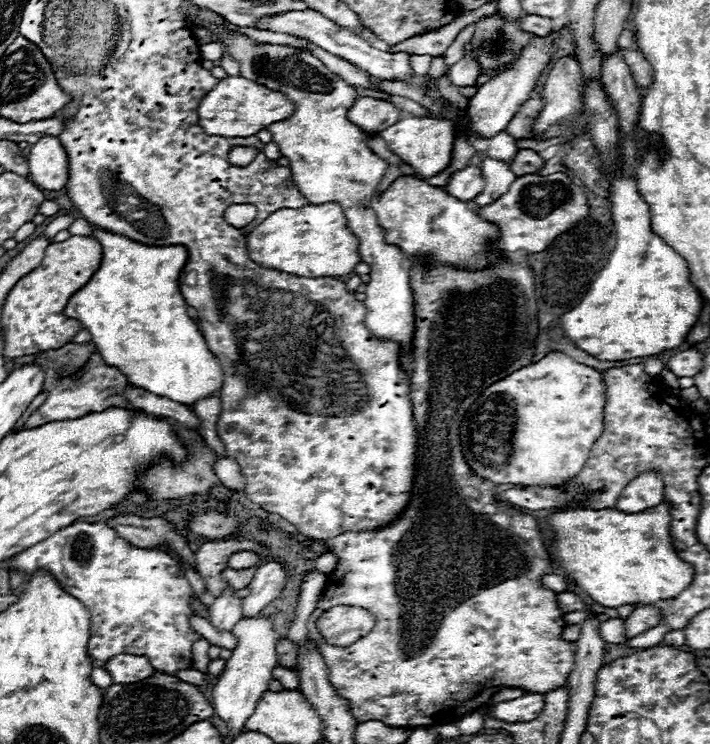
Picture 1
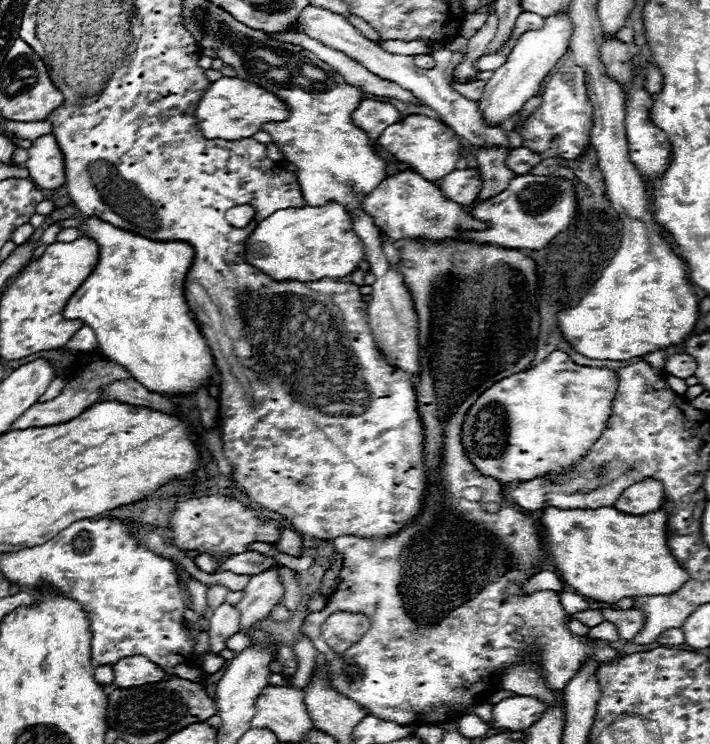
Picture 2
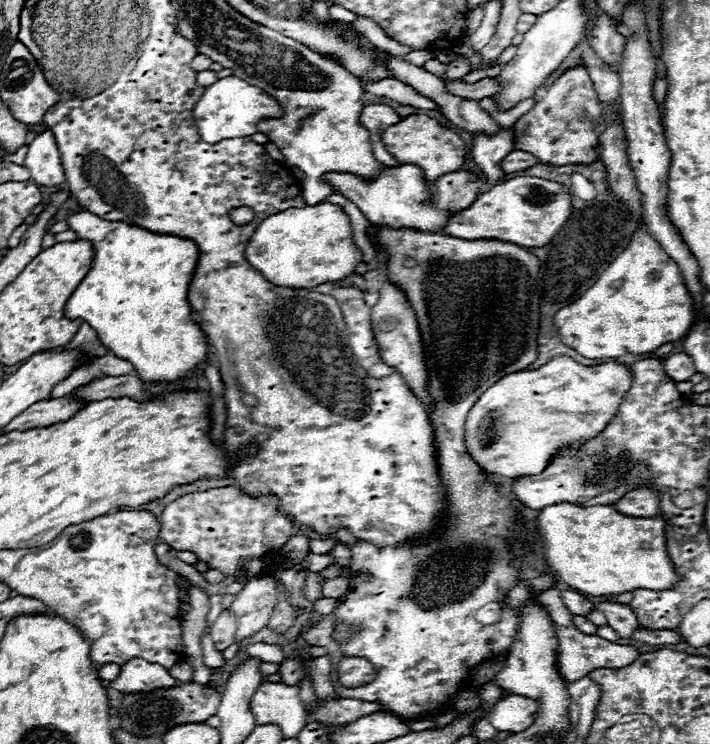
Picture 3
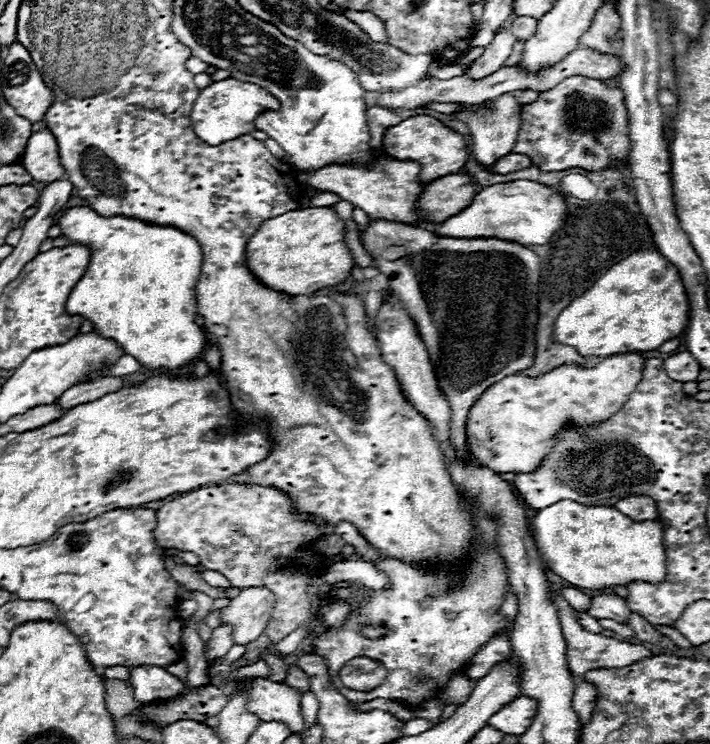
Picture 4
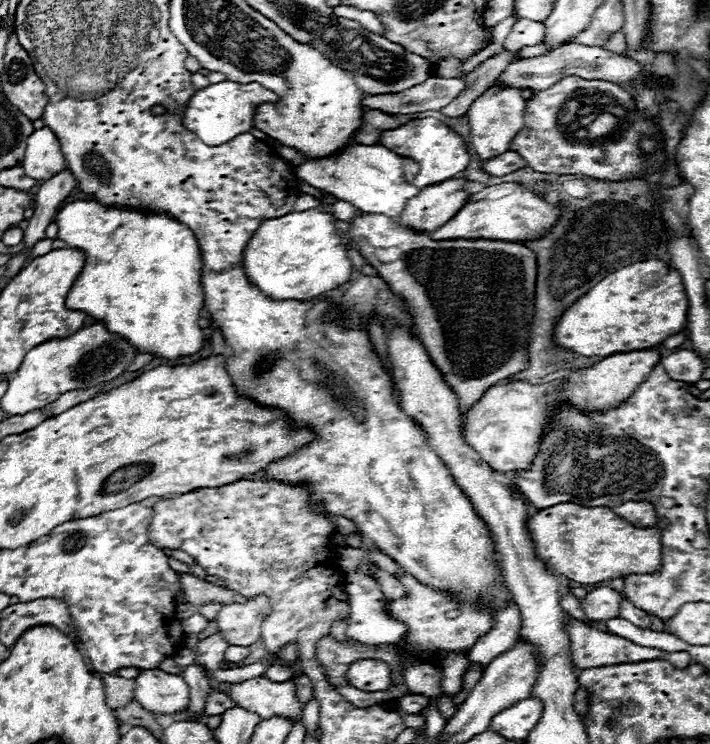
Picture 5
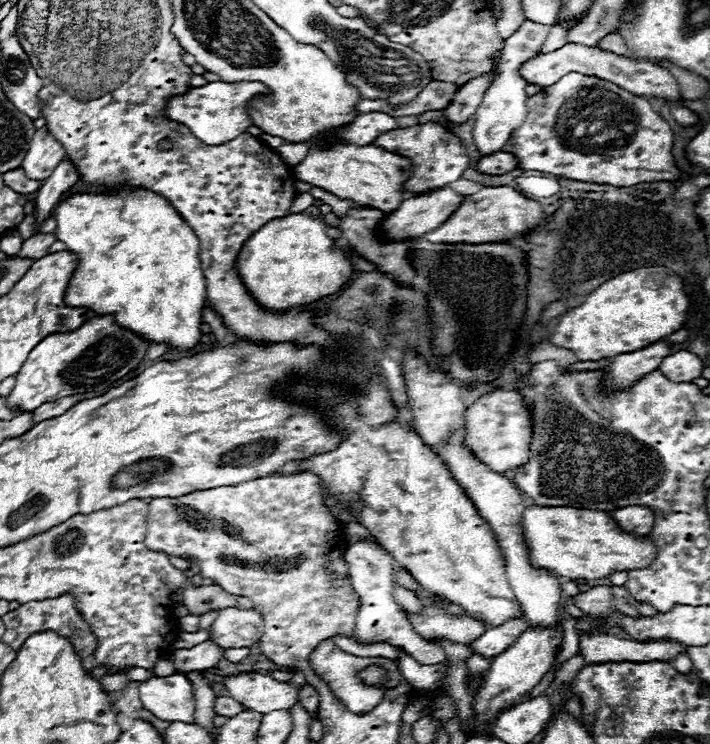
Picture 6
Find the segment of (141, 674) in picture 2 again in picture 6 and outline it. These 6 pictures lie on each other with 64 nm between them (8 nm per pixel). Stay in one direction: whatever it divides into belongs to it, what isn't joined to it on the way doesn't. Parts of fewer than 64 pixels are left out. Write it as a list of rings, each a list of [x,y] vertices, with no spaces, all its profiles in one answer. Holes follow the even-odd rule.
[[[182,674],[152,676],[138,686],[142,706],[160,720],[194,722],[192,684]]]

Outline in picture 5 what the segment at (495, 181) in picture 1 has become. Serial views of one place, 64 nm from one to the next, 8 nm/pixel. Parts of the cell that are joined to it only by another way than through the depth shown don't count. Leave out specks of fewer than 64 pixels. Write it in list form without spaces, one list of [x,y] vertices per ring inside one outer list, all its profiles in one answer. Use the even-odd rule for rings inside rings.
[[[514,88],[488,92],[472,104],[466,118],[468,118],[468,126],[470,126],[472,148],[480,160],[492,160],[492,156],[500,156],[500,152],[510,150],[510,144],[516,138],[516,132],[520,132],[520,128],[522,128],[524,106],[526,106],[526,102],[522,100],[520,90],[514,90]]]

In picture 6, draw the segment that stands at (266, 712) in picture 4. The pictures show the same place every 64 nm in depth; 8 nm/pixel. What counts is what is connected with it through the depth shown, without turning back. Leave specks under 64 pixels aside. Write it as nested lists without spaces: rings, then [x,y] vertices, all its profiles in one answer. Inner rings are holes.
[[[250,672],[224,678],[230,698],[246,710],[268,714],[272,710],[290,710],[298,702],[298,690],[288,682],[276,682],[268,674]]]

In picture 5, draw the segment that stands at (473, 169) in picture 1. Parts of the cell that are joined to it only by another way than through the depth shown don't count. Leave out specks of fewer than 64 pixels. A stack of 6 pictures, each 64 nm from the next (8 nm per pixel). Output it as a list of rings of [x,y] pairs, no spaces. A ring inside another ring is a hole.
[[[452,178],[422,188],[418,196],[408,200],[398,224],[426,232],[440,228],[440,224],[444,224],[448,216],[454,216],[464,206],[464,200],[468,200],[470,194],[464,188],[466,182],[466,178]]]

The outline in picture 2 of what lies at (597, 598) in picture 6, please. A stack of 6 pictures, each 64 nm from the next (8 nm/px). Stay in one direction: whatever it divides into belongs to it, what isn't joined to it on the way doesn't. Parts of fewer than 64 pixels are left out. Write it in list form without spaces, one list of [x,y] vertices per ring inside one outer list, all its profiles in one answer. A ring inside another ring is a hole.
[[[606,608],[606,610],[602,610],[602,616],[604,616],[604,620],[614,622],[618,626],[618,634],[624,640],[632,640],[640,632],[640,628],[644,628],[644,620],[646,620],[644,612],[640,612],[640,610],[610,610],[610,608]]]

